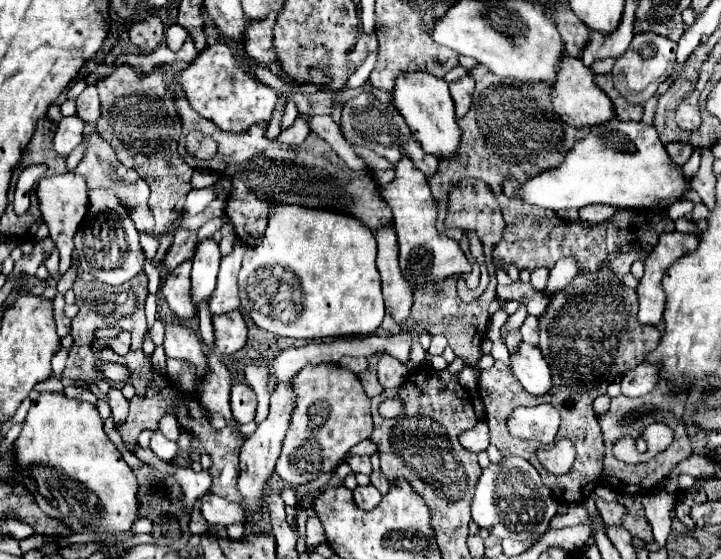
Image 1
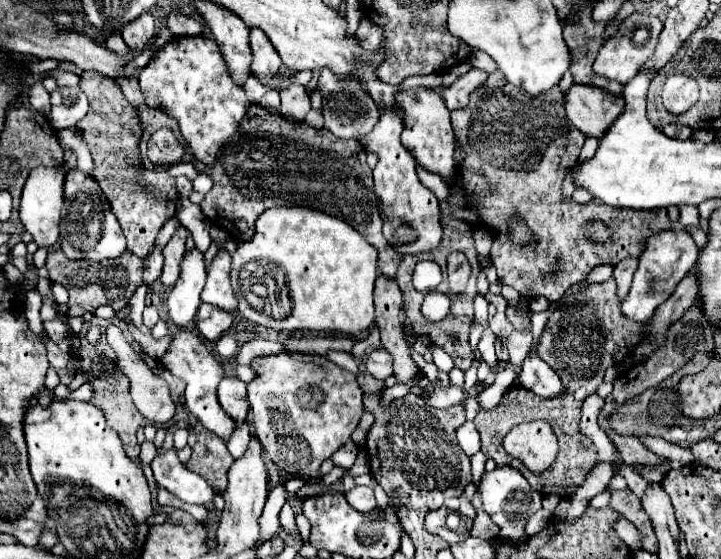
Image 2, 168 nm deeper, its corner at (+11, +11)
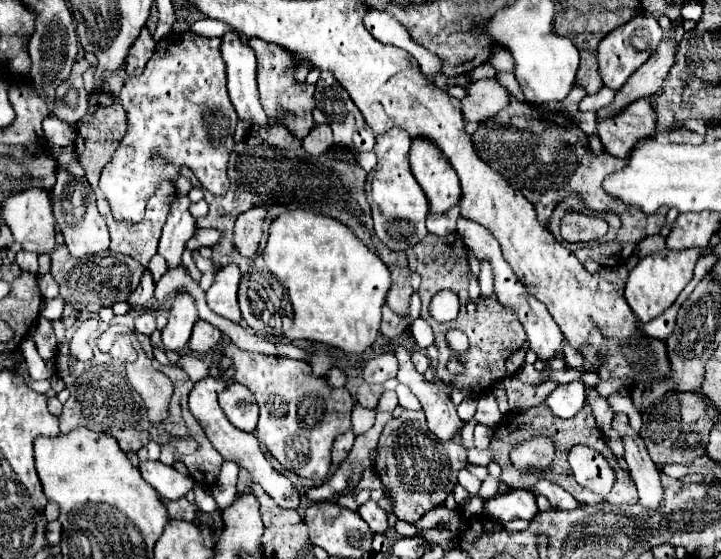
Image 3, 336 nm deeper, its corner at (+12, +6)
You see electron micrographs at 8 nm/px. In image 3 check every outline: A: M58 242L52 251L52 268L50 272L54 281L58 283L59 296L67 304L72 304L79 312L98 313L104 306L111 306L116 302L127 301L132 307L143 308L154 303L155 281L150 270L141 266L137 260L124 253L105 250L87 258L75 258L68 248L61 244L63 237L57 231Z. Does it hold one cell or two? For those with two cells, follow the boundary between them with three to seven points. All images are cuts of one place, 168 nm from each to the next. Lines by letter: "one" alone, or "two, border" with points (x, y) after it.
A: two, border (145, 269), (137, 286), (127, 300)

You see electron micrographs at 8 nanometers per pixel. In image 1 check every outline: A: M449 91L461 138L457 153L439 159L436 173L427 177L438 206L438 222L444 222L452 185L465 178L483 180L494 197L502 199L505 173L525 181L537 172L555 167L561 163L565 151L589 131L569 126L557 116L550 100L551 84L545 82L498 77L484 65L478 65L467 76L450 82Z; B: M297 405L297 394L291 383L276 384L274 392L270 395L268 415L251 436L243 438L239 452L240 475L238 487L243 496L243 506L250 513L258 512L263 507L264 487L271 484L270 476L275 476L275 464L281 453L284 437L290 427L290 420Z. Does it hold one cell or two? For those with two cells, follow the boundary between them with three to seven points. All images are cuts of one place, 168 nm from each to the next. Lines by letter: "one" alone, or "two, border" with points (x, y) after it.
A: two, border (469, 74), (474, 82), (474, 89), (467, 111), (457, 119)
B: one

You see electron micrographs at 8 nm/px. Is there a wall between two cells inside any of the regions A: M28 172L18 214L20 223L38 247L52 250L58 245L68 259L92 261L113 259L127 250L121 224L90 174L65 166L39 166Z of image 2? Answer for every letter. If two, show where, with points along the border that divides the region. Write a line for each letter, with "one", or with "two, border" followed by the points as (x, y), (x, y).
A: two, border (66, 169), (62, 185), (63, 206), (58, 224), (58, 245)

